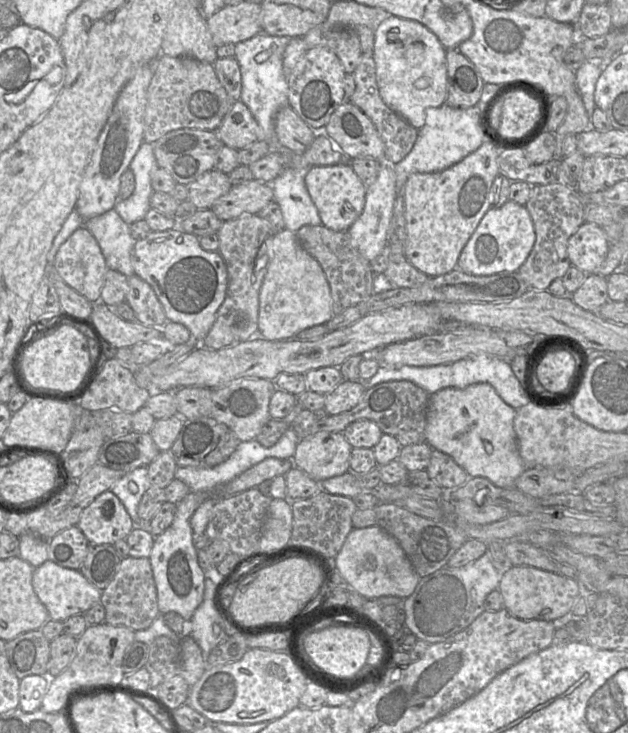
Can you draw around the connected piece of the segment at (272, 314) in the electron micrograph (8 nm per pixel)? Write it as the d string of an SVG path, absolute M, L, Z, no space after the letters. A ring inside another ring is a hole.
M284 229L274 233L266 246L269 265L259 293L259 334L269 341L288 340L307 328L327 323L334 316L329 283L318 261L301 246L296 232Z

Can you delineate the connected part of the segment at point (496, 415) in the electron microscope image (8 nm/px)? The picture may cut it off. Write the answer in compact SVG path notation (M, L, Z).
M476 383L463 389L444 388L430 395L425 442L433 449L450 455L470 477L487 478L505 489L515 488L516 479L527 469L520 456L513 427L515 415L516 410L506 404L489 383Z

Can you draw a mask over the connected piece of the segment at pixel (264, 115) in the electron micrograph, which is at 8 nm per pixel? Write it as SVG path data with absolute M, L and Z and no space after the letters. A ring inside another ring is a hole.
M266 33L258 34L248 40L235 45L235 56L242 78L240 100L252 113L253 117L264 133L264 140L270 146L270 152L281 150L275 133L275 116L277 112L289 105L288 84L283 72L283 55L291 38L284 36L270 36ZM268 52L269 58L257 63L256 56Z

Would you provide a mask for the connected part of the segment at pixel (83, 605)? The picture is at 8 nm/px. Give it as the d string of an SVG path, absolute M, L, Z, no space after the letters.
M49 559L34 568L32 585L37 597L46 607L49 618L62 622L71 616L83 614L100 602L102 593L102 590L90 583L79 569L62 567Z

